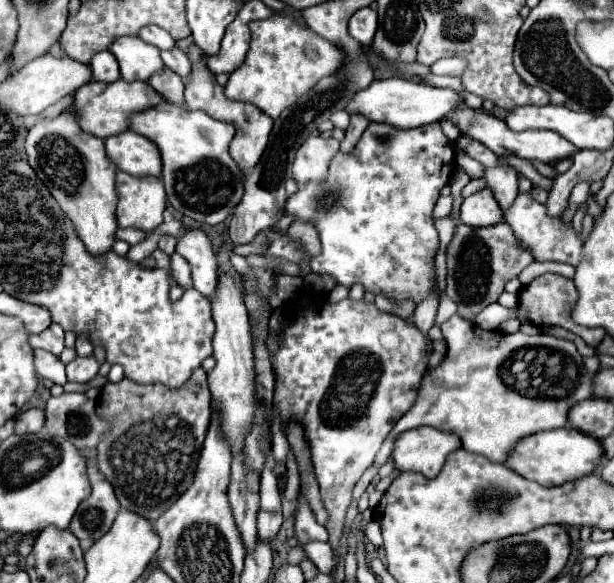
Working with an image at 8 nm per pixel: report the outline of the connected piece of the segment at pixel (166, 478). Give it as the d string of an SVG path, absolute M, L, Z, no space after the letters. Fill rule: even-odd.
M202 368L194 370L186 386L176 390L170 390L160 384L144 386L128 378L116 384L108 382L102 388L100 398L96 400L96 406L98 406L96 412L102 418L112 418L112 430L104 434L98 446L100 472L114 486L116 498L122 508L134 510L134 514L142 514L142 518L150 518L150 520L160 518L160 514L164 514L164 510L168 510L168 506L172 506L172 502L176 502L176 498L180 498L180 494L184 494L184 490L192 484L192 478L196 472L196 464L198 464L200 450L202 450L210 416L212 416L206 372Z

